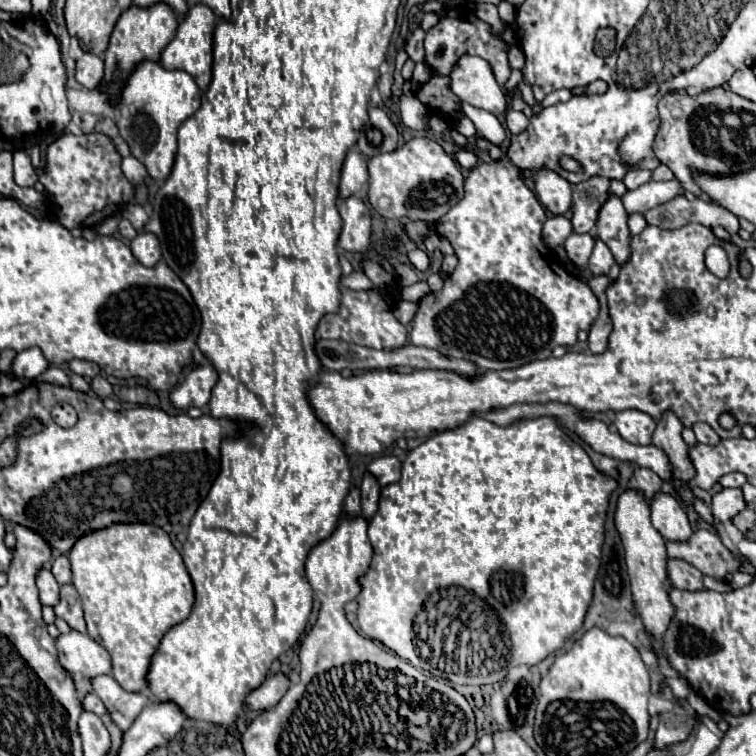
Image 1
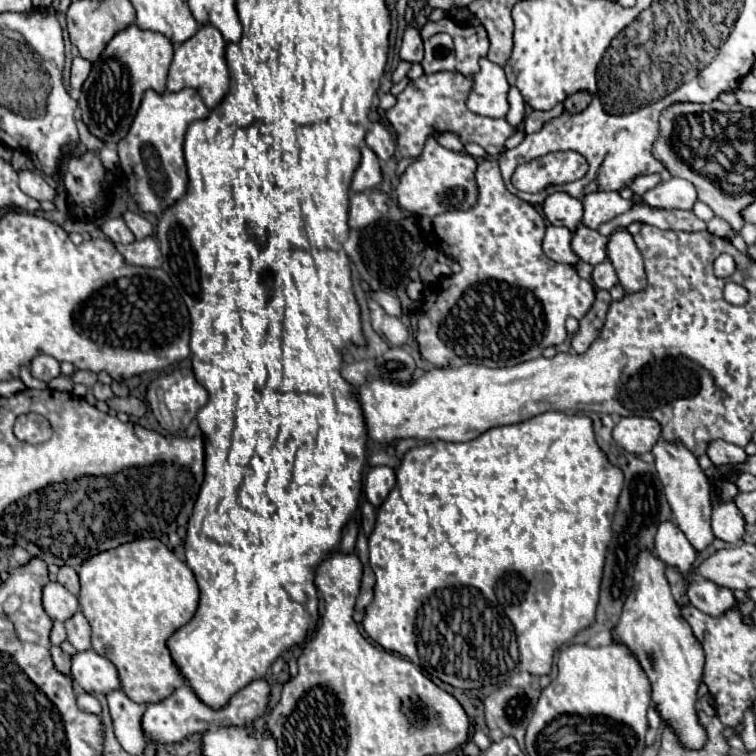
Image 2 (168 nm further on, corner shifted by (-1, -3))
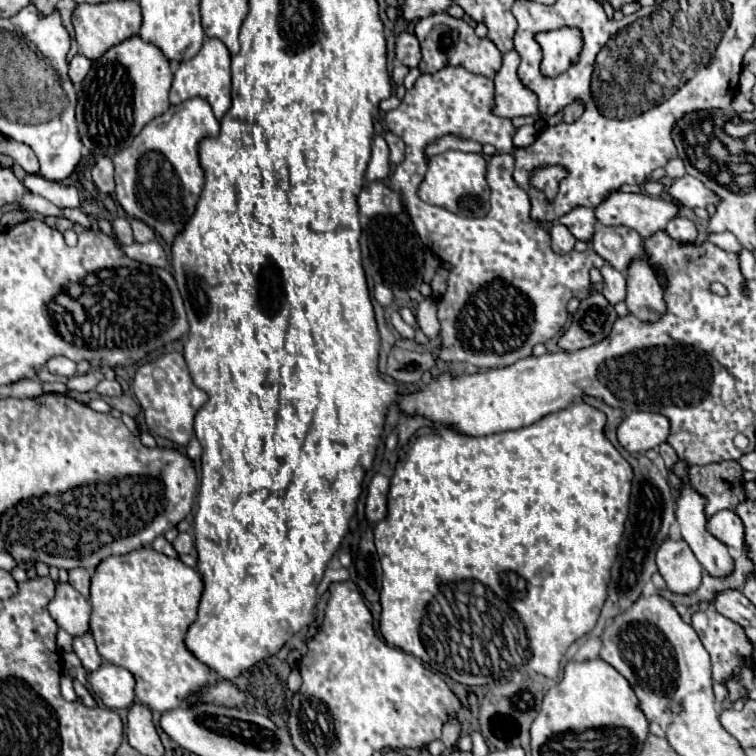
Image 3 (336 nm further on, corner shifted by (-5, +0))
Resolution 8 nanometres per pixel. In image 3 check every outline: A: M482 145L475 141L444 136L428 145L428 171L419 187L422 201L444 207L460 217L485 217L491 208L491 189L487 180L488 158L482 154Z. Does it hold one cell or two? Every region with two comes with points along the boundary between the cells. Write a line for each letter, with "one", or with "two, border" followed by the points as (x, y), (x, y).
A: two, border (481, 154), (450, 149), (434, 154), (430, 158)

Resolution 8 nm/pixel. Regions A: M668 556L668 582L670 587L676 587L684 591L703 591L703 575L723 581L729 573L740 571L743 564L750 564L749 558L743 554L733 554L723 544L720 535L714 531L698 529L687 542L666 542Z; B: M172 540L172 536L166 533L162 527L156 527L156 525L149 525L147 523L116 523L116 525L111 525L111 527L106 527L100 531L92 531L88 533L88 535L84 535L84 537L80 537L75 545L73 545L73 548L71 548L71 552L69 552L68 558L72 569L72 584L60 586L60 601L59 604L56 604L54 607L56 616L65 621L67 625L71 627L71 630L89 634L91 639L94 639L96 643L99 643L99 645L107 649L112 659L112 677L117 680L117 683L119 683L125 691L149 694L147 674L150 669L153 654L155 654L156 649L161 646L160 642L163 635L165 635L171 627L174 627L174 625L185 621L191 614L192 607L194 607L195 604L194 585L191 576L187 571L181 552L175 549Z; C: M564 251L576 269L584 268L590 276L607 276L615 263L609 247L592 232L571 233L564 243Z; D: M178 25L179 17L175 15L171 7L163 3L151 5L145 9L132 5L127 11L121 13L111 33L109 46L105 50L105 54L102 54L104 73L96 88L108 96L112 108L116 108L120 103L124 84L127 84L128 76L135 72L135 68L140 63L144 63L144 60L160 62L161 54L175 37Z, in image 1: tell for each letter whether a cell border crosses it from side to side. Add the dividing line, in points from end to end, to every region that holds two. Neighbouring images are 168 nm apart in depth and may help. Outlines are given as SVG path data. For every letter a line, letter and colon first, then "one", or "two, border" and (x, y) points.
A: two, border (668, 558), (684, 560), (703, 574)
B: two, border (72, 584), (81, 601), (86, 632)
C: two, border (596, 238), (585, 265), (586, 268)
D: one

